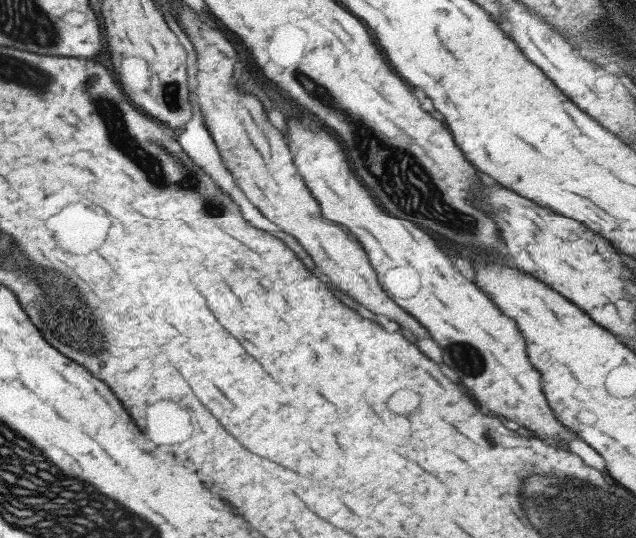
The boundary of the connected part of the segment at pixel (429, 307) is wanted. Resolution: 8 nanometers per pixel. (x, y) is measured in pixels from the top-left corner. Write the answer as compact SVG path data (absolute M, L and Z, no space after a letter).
M287 119L285 135L287 135L289 151L293 153L293 165L299 177L303 179L305 187L309 189L313 199L318 203L323 219L327 219L327 222L338 223L340 226L343 225L351 236L359 241L387 297L403 311L413 316L430 338L441 347L443 363L449 369L453 369L457 379L471 391L471 395L481 405L485 405L489 411L521 424L523 429L531 430L531 437L559 447L559 442L563 442L557 441L559 439L557 431L561 429L561 425L559 421L553 419L543 399L541 385L539 385L539 373L527 363L523 339L519 331L515 329L515 323L507 319L505 315L501 315L483 293L479 295L479 289L471 281L467 281L463 275L459 275L459 271L455 271L455 267L437 249L437 245L427 233L423 233L411 221L397 219L379 209L379 203L373 201L373 197L369 195L365 187L361 187L359 179L349 169L343 149L329 133L325 133L323 129L303 127L297 119Z

